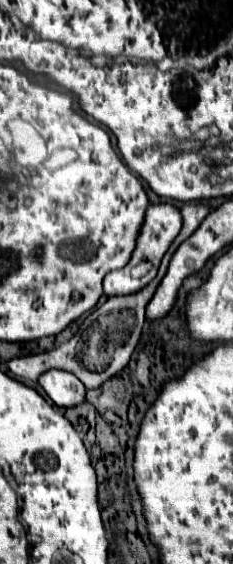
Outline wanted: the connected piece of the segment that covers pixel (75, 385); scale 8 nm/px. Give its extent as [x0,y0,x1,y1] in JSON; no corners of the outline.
[39,370,85,408]

